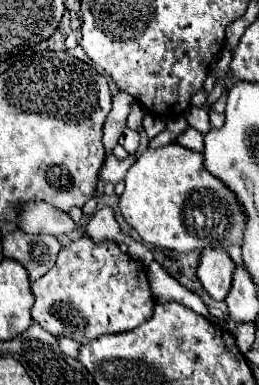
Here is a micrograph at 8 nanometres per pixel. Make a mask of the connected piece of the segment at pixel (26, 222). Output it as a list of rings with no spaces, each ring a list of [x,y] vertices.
[[[35,202],[25,204],[21,214],[21,230],[27,234],[71,234],[79,226],[65,214],[63,210],[47,204],[47,202]]]

